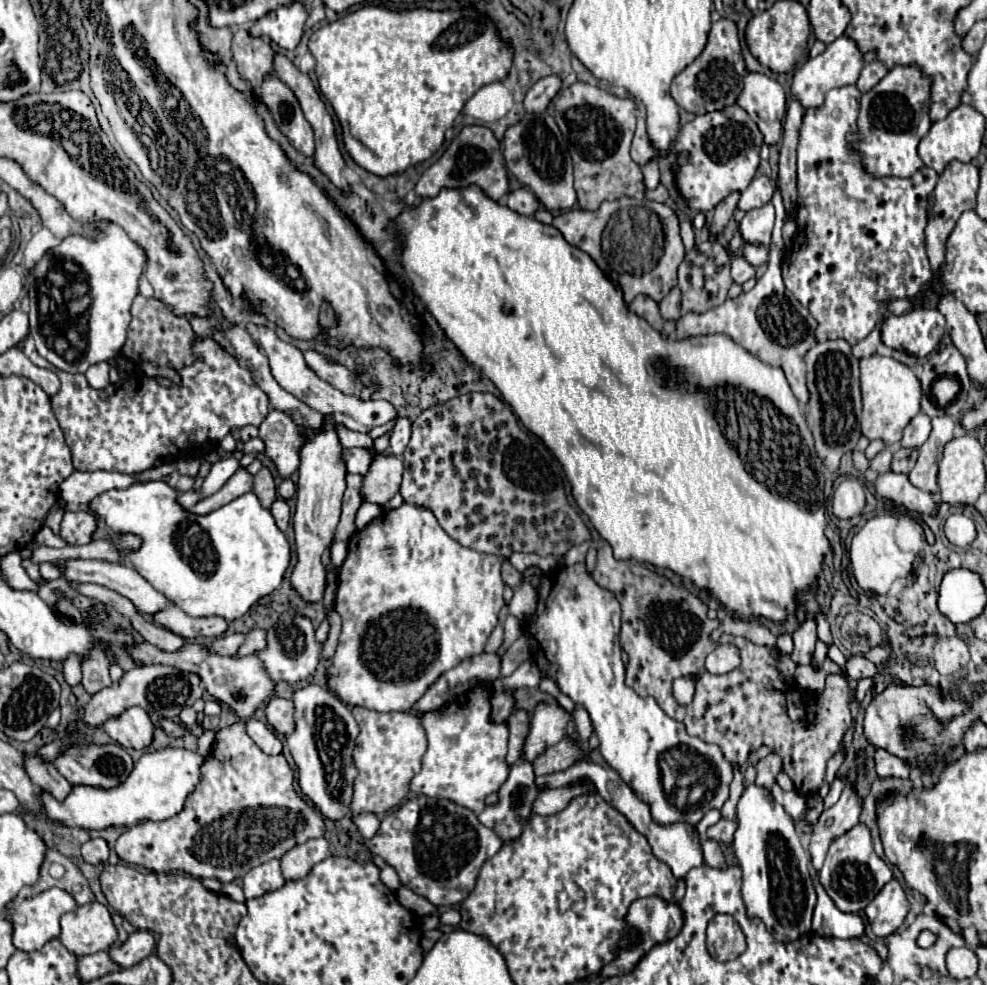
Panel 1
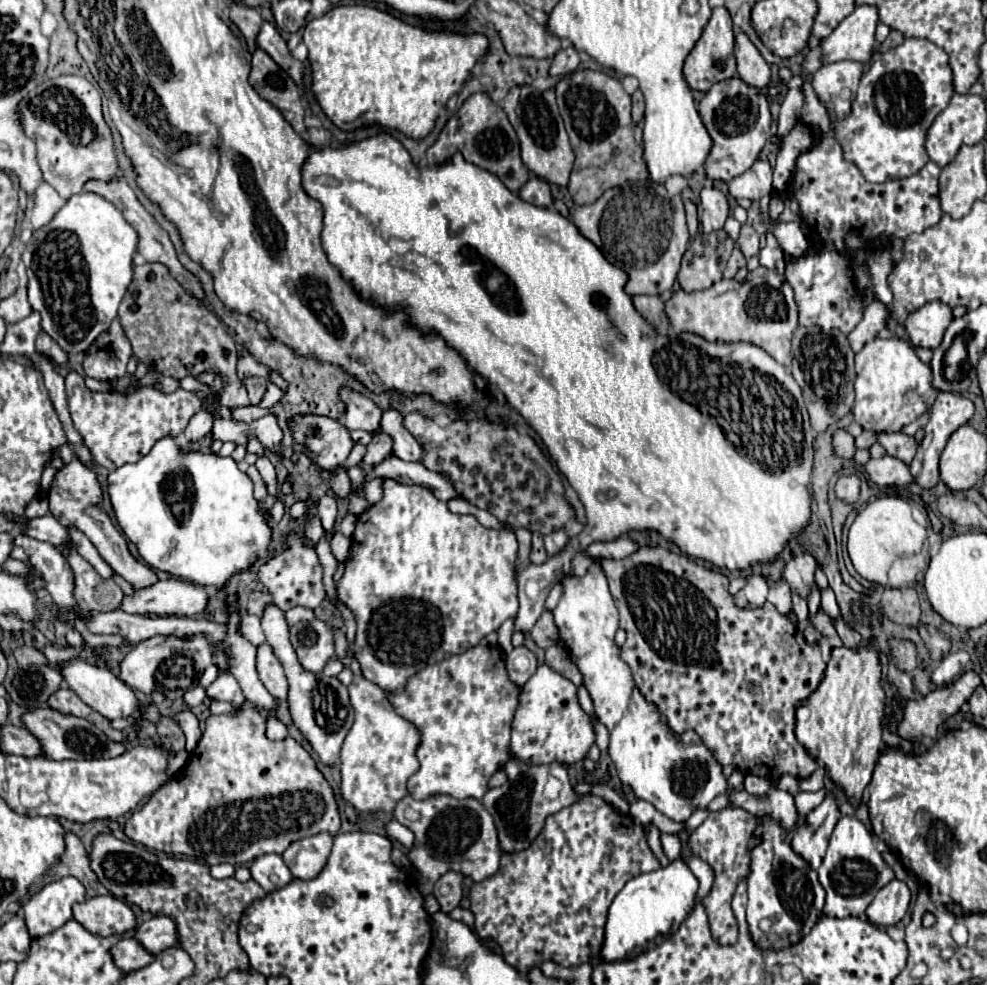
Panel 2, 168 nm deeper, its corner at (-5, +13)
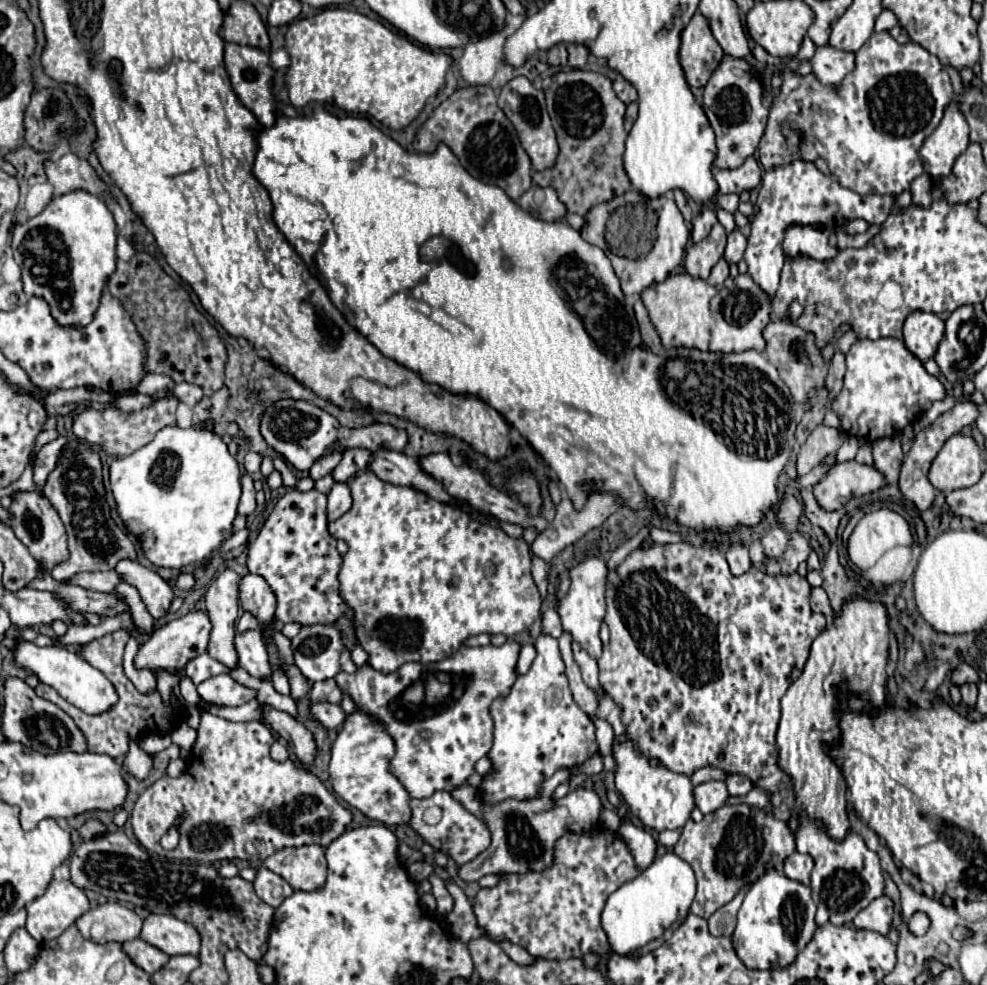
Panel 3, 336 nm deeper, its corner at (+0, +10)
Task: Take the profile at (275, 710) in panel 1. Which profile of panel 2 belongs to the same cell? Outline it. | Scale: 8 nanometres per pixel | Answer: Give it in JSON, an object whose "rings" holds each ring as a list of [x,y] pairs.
{"rings":[[[263,643],[257,647],[257,673],[265,689],[277,699],[277,701],[287,701],[287,691],[289,683],[285,677],[285,671],[279,663],[279,659],[273,655],[273,649]]]}

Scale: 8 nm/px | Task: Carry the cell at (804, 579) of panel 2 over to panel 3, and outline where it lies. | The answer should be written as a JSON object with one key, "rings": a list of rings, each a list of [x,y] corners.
{"rings":[[[778,526],[770,528],[764,532],[764,536],[760,538],[762,546],[764,546],[764,554],[766,556],[782,556],[786,550],[786,542],[788,542],[788,534],[784,530],[780,530]]]}

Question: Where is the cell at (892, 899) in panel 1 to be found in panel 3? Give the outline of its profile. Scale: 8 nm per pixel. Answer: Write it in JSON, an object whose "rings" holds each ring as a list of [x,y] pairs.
{"rings":[[[888,896],[876,898],[868,908],[856,914],[854,926],[860,930],[872,930],[882,936],[888,934],[892,924],[892,900]]]}

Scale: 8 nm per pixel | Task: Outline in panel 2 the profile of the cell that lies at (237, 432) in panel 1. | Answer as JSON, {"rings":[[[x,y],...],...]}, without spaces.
{"rings":[[[147,263],[135,267],[135,277],[119,307],[119,321],[131,341],[133,355],[145,365],[175,379],[219,369],[229,379],[229,387],[225,389],[221,403],[229,409],[251,405],[247,391],[235,375],[235,341],[225,333],[221,321],[203,303],[185,293],[185,289],[169,275],[165,265]]]}

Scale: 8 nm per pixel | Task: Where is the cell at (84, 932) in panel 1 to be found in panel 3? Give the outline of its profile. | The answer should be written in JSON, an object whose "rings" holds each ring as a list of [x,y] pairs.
{"rings":[[[106,902],[102,906],[96,906],[76,922],[84,938],[90,938],[90,930],[94,924],[104,924],[106,942],[112,942],[112,940],[128,942],[128,940],[138,938],[142,930],[142,918],[134,910],[116,902],[114,904]]]}

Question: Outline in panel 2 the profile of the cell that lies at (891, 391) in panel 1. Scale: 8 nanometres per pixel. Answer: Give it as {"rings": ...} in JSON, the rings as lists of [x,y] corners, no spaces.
{"rings":[[[897,337],[873,339],[855,355],[855,409],[853,419],[869,431],[891,433],[913,423],[935,401],[937,389],[931,387],[931,367],[921,363],[913,347]]]}

